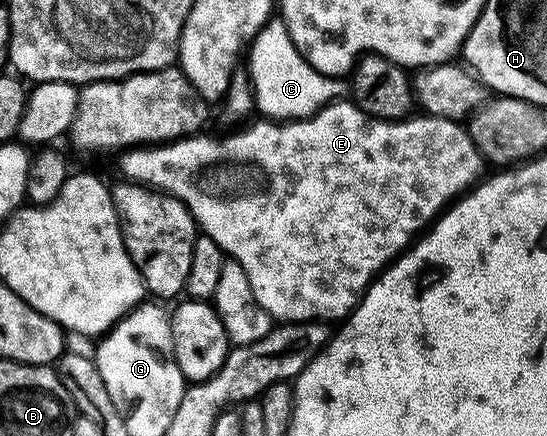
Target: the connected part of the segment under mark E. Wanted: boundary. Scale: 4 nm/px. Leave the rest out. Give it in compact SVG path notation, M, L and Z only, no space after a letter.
M342 98L337 102L331 102L307 120L262 122L266 124L249 125L245 131L246 144L250 152L248 154L236 152L234 159L236 188L250 190L245 194L244 200L221 200L220 197L209 196L208 193L201 192L198 188L186 188L180 192L180 199L190 209L197 227L205 235L212 237L227 257L237 260L244 274L248 274L248 282L252 286L252 294L256 302L278 322L305 322L307 320L331 322L330 320L341 321L349 316L358 307L358 301L361 300L363 292L374 283L379 273L411 247L415 237L423 230L429 229L443 209L451 202L457 201L483 175L481 172L484 157L472 142L469 131L459 121L446 120L443 116L429 114L419 114L418 117L415 115L413 118L401 120L371 119L357 103L349 104L348 101L349 99Z

